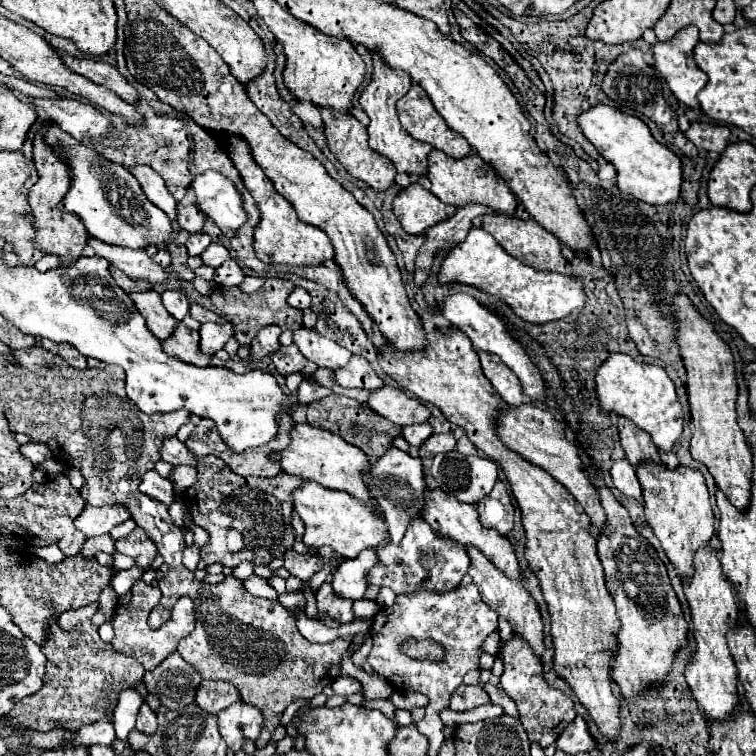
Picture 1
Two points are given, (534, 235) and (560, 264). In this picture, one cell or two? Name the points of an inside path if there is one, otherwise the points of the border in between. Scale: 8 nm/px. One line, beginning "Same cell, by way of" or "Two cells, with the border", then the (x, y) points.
Same cell, by way of (548, 259)

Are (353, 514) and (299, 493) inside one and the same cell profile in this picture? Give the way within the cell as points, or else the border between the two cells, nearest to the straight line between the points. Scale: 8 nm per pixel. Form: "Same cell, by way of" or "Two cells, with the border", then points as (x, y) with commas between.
Same cell, by way of (325, 502)

